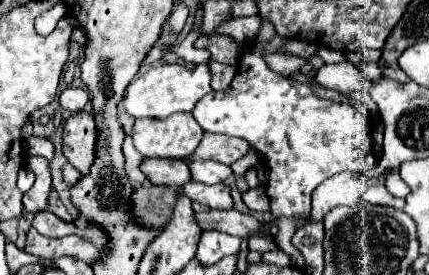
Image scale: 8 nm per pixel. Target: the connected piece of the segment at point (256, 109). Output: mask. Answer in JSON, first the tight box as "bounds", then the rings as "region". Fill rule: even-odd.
{"bounds":[192,36,376,218],"region":[[[274,36],[269,42],[261,43],[258,40],[246,48],[238,62],[238,70],[234,80],[226,90],[220,92],[210,92],[192,110],[192,116],[196,122],[202,126],[202,130],[212,132],[212,134],[226,134],[226,136],[238,136],[244,138],[252,148],[256,148],[262,158],[266,160],[264,166],[270,170],[268,172],[268,182],[266,182],[266,192],[272,200],[272,216],[300,216],[308,218],[310,212],[310,198],[312,190],[322,184],[326,178],[340,174],[340,172],[366,172],[376,166],[376,156],[372,152],[372,118],[368,114],[362,114],[350,104],[344,102],[334,102],[334,100],[324,100],[318,98],[308,84],[296,82],[286,76],[278,76],[268,68],[264,62],[264,56],[270,52],[279,52],[284,37]]]}

